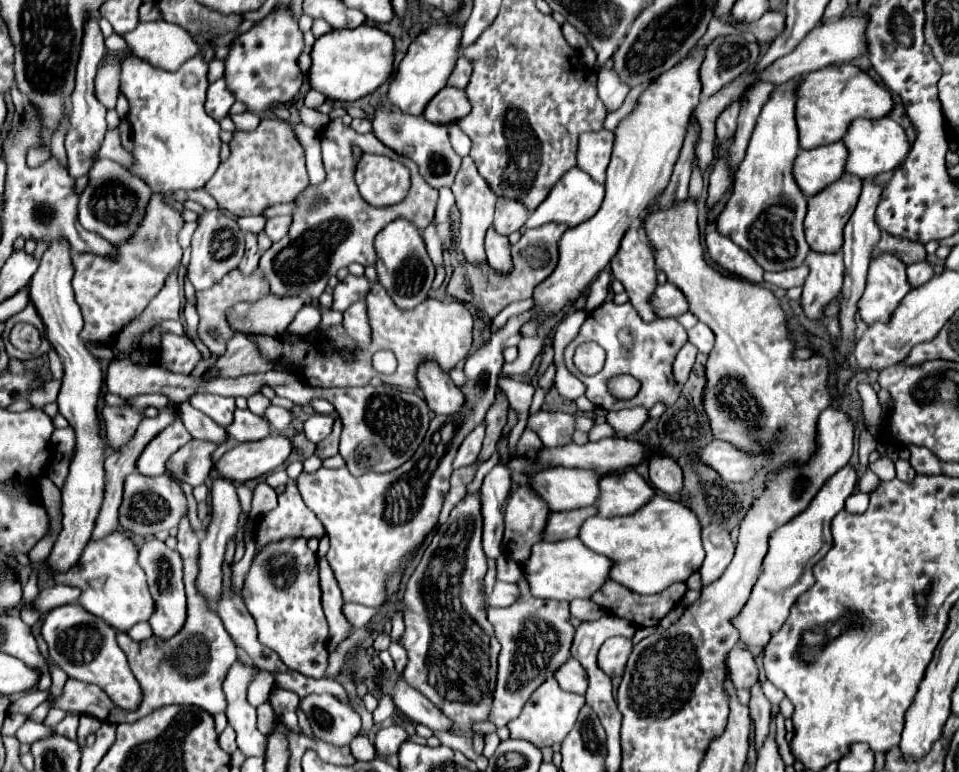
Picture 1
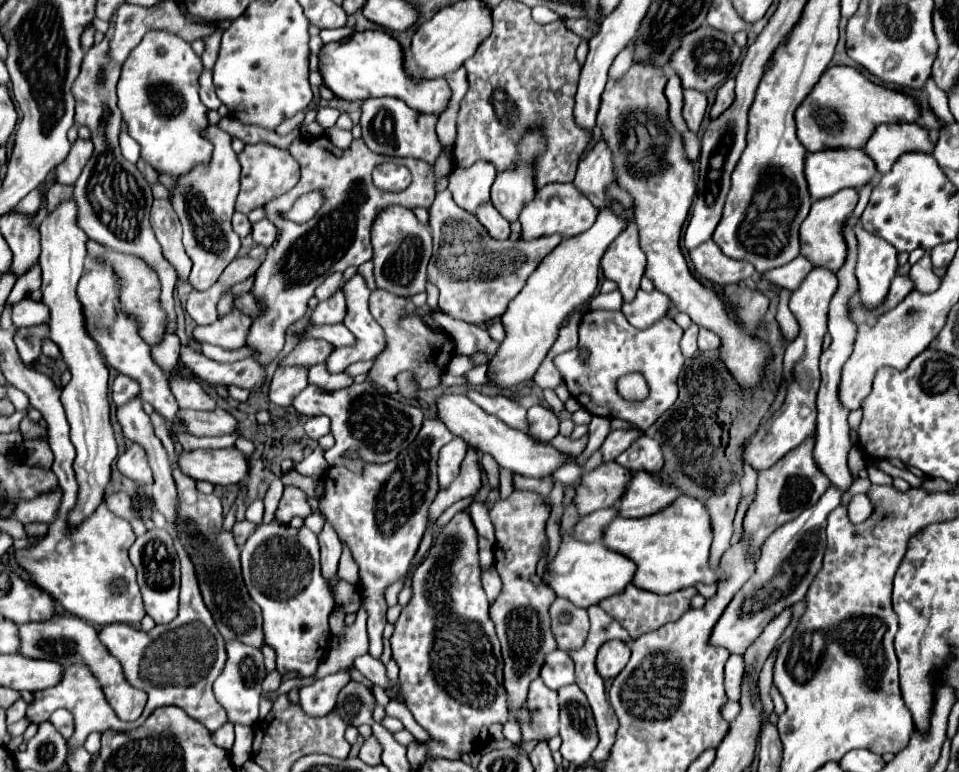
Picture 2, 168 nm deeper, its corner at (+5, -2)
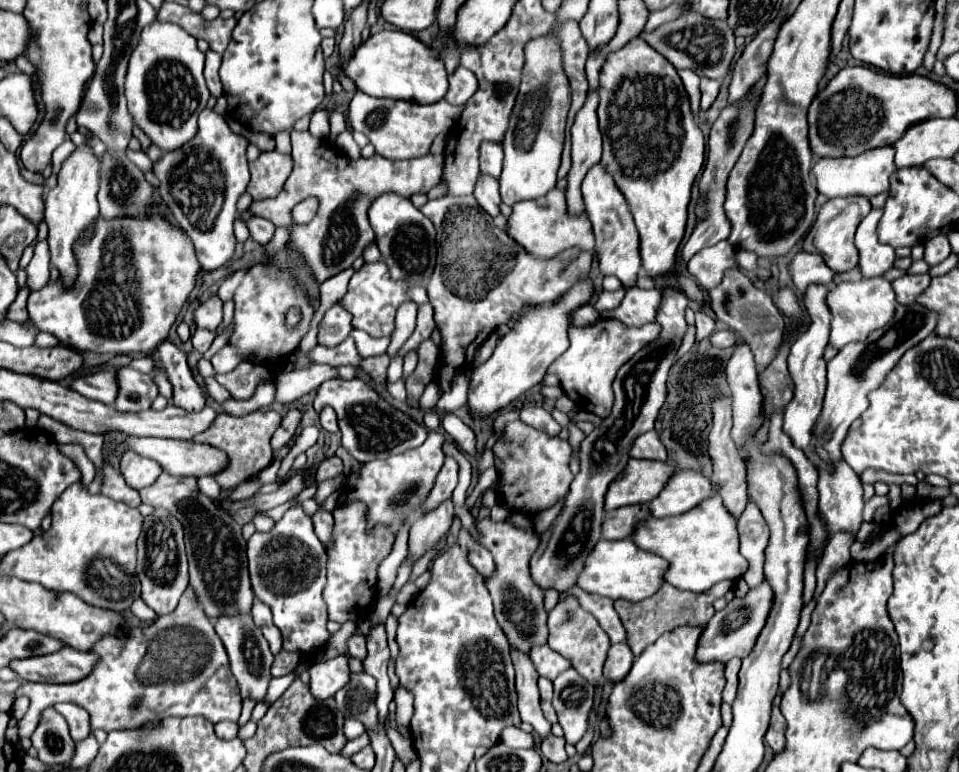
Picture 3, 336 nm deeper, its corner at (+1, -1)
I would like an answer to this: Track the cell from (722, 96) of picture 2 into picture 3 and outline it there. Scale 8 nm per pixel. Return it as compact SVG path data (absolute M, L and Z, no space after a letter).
M778 13L776 19L772 19L744 49L742 57L736 61L732 71L732 81L728 87L728 103L738 101L748 93L748 89L766 73L766 63L772 53L774 39L778 35L778 29L784 21L784 15Z

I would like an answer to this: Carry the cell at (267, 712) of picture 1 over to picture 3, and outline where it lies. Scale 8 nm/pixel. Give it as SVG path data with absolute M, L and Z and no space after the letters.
M282 649L282 651L274 657L272 675L274 675L274 677L286 675L286 673L290 673L298 663L300 663L300 655L298 655L298 653L288 653L288 651Z

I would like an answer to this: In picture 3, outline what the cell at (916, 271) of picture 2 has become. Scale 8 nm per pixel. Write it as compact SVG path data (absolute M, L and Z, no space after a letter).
M926 273L926 275L904 275L904 277L896 279L896 281L892 281L898 303L902 303L902 305L914 303L916 297L928 289L930 279L932 277Z

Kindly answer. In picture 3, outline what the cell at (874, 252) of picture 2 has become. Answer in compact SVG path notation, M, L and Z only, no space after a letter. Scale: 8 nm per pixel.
M872 209L862 219L862 223L858 225L858 231L856 231L856 249L860 253L858 267L860 267L862 277L866 277L866 279L884 275L888 269L894 267L894 261L896 261L894 247L882 245L878 241L876 225L878 225L880 217L882 217L882 209Z

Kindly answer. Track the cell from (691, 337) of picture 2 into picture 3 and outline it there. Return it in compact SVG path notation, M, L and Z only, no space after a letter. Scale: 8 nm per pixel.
M698 311L696 313L696 341L702 341L708 335L712 335L714 333L714 327L716 327L714 319L710 319L704 311Z

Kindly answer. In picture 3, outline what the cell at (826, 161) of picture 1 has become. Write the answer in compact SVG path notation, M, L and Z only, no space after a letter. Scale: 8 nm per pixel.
M880 147L880 149L868 149L858 157L822 157L818 159L812 171L816 175L818 191L826 197L850 197L850 195L872 197L888 191L888 177L894 169L896 169L894 149Z

